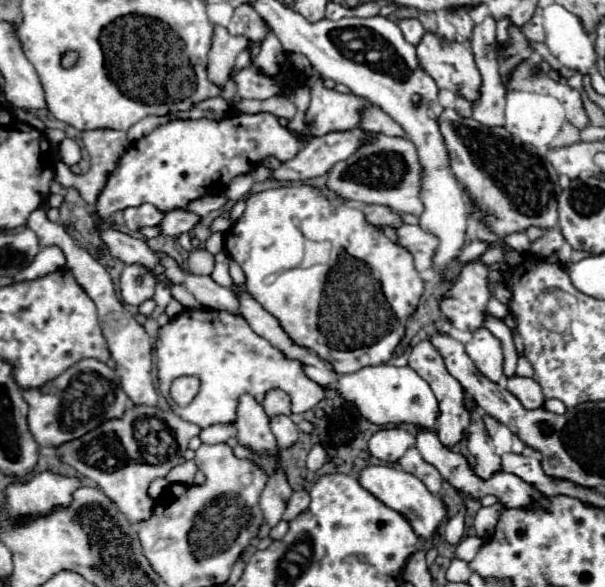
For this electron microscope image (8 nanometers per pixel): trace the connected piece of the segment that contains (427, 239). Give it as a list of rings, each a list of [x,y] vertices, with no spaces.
[[[400,225],[396,229],[396,237],[398,237],[398,245],[402,245],[412,253],[416,271],[430,269],[438,245],[438,239],[434,235],[422,231],[418,225]]]

